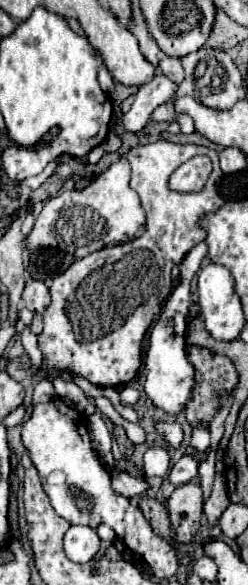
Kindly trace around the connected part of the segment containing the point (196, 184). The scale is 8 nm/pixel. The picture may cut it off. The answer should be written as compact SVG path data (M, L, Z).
M206 155L192 157L184 165L180 165L172 177L169 179L169 187L178 193L192 193L192 191L202 191L208 175L212 171L212 163Z

